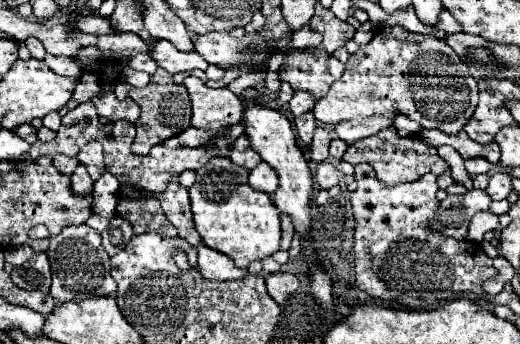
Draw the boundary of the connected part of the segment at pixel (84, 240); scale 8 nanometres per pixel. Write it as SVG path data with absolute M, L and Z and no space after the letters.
M71 225L65 227L57 237L51 237L49 245L49 261L53 269L53 285L51 285L51 297L57 303L63 301L79 301L87 297L109 297L115 295L117 283L111 277L111 265L109 255L105 253L101 245L101 235L87 227L87 225Z

